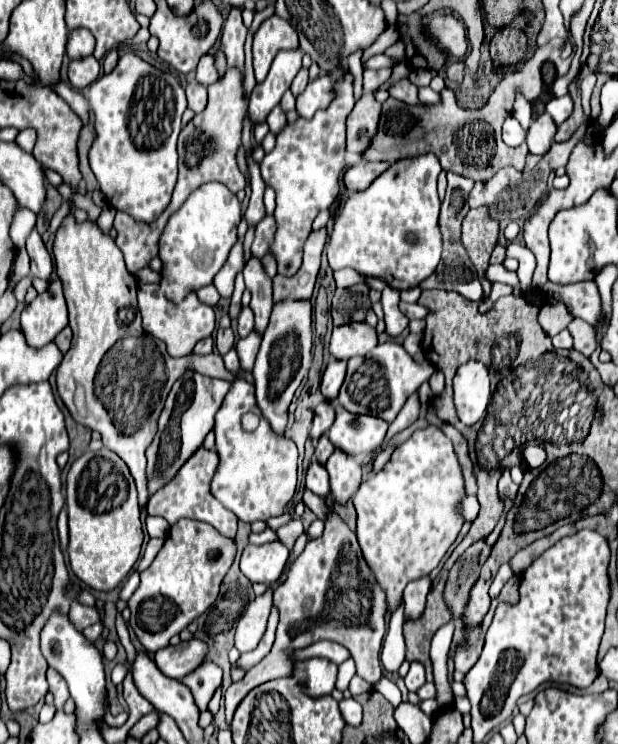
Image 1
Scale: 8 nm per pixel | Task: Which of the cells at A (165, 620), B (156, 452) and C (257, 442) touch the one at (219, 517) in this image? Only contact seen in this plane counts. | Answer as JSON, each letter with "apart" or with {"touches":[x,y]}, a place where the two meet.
{"A":{"touches":[207,523]},"B":{"touches":[175,474]},"C":{"touches":[212,494]}}

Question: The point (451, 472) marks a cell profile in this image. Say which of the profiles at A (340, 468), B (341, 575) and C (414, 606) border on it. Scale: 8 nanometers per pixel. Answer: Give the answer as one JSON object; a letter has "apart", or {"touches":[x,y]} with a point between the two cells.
{"A":{"touches":[356,489]},"B":{"touches":[373,571]},"C":{"touches":[412,580]}}

